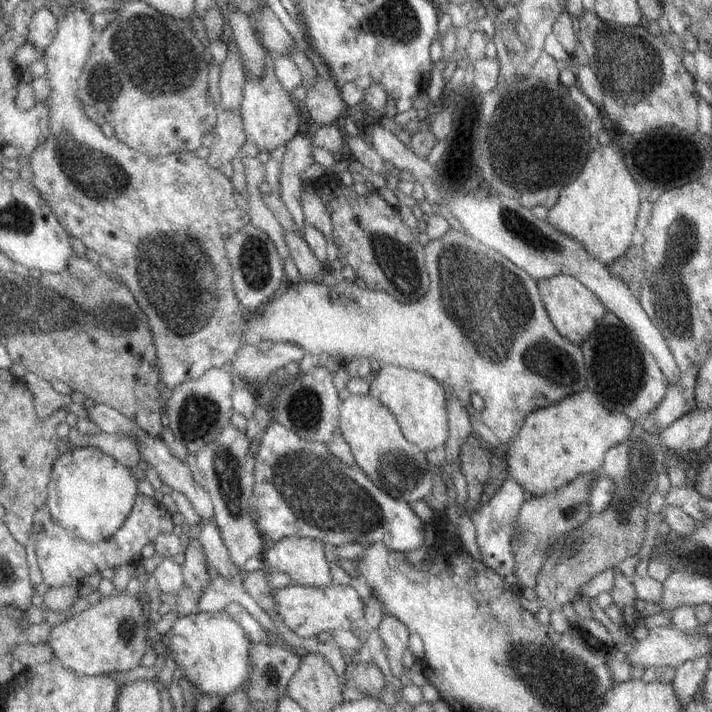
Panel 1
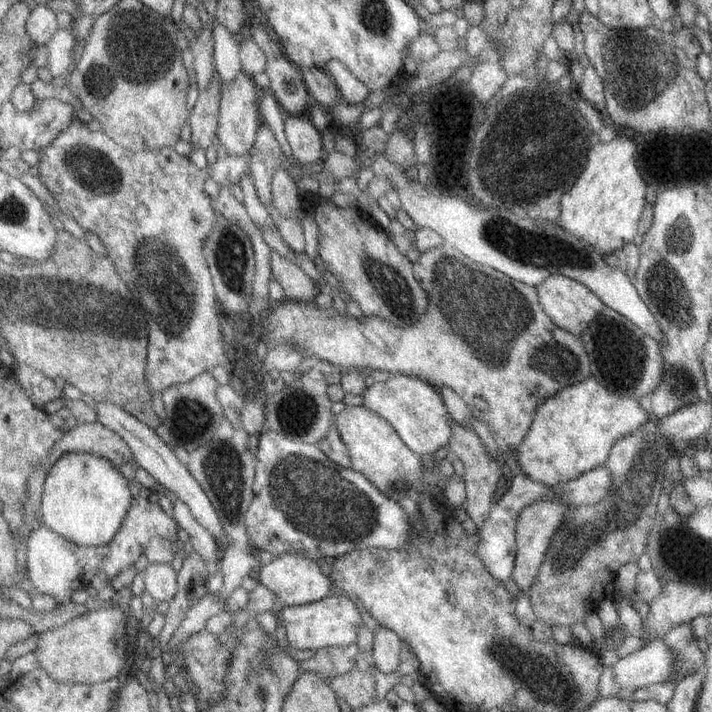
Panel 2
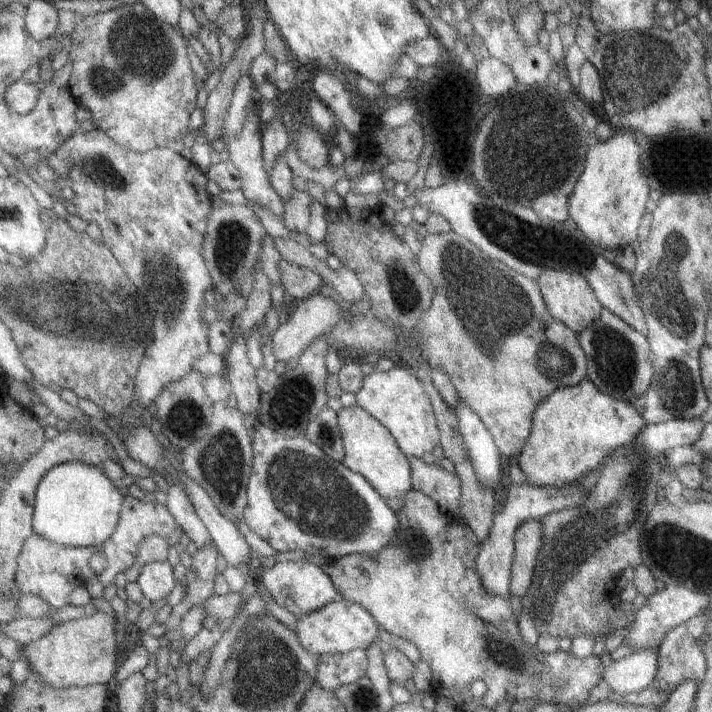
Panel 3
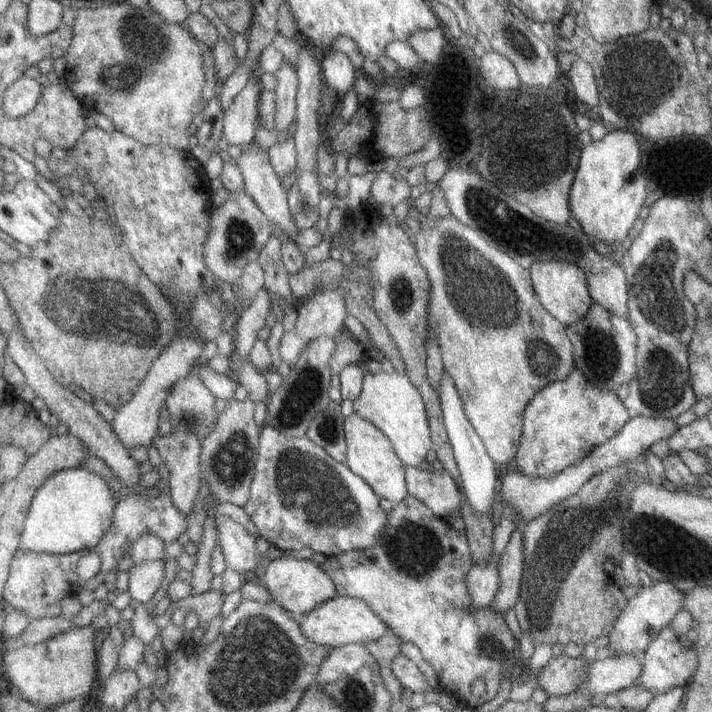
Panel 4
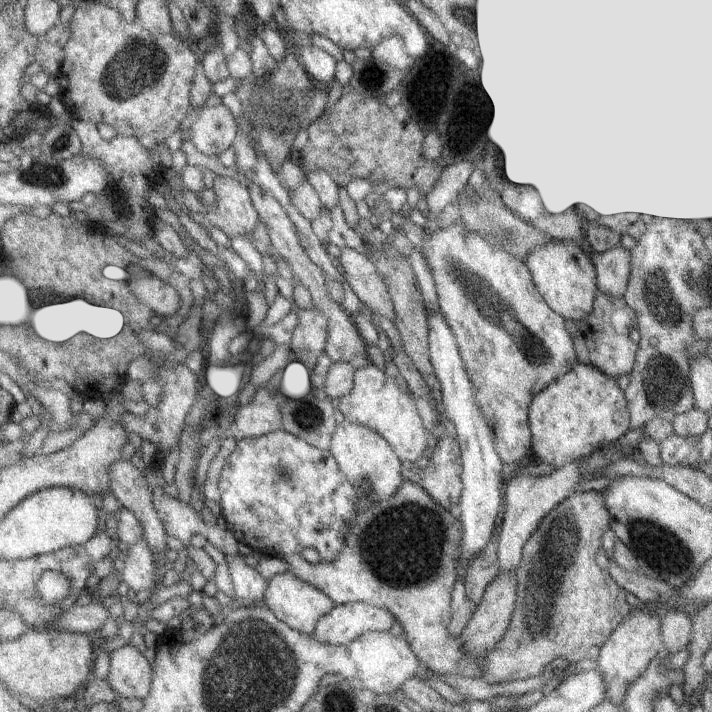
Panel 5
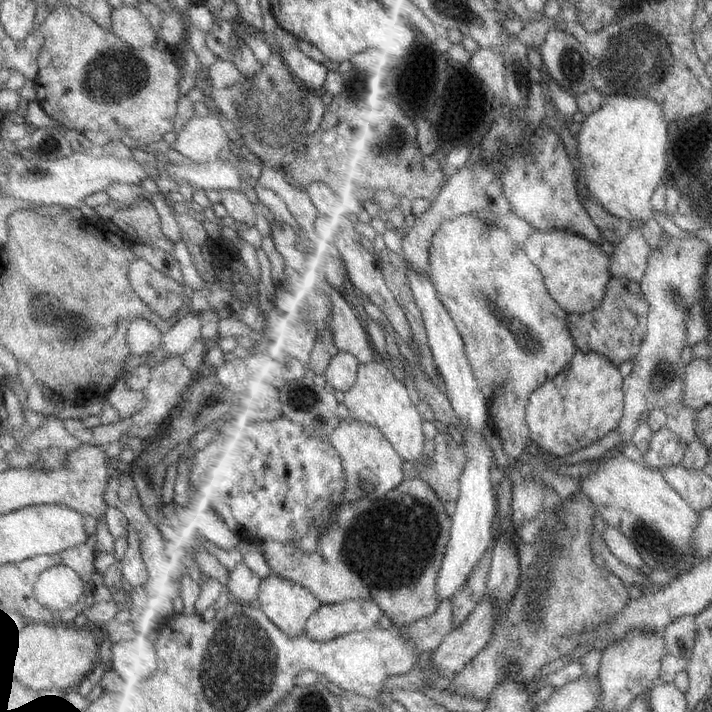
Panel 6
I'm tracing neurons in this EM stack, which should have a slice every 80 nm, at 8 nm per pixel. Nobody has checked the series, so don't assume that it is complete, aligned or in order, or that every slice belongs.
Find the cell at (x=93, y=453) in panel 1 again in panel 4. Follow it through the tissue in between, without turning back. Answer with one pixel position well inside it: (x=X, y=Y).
(x=72, y=511)

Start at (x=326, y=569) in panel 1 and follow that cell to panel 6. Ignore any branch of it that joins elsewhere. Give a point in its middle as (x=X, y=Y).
(x=290, y=607)

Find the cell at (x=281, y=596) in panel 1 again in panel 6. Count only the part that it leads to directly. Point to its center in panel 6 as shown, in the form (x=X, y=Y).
(x=331, y=621)

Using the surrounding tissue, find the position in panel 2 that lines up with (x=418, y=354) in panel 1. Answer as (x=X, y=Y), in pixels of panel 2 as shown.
(x=419, y=368)

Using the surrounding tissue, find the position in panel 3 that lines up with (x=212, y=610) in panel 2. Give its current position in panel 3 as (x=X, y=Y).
(x=219, y=611)

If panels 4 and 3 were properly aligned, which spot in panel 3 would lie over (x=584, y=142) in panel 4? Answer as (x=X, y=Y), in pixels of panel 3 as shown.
(x=586, y=141)

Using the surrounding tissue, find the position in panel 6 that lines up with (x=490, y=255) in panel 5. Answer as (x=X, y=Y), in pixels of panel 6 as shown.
(x=488, y=252)

